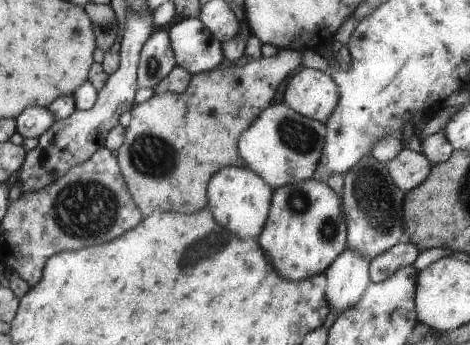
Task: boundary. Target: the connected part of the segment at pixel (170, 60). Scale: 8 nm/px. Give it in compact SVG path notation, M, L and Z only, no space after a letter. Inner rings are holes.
M158 28L142 48L138 85L155 88L175 67L177 58L168 28Z

